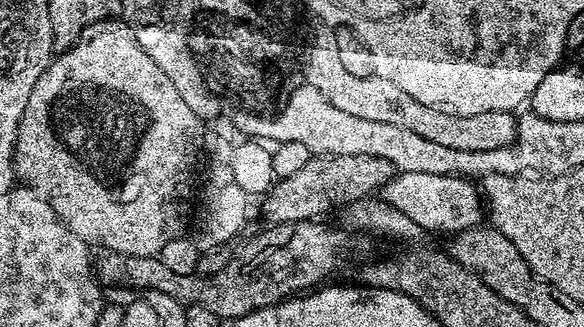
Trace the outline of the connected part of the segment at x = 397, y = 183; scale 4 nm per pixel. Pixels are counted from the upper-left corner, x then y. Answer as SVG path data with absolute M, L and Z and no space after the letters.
M413 171L397 173L382 190L385 203L406 214L417 229L428 232L465 232L467 228L477 227L485 219L486 208L481 193L471 179L462 176L443 176L442 174L417 174Z

